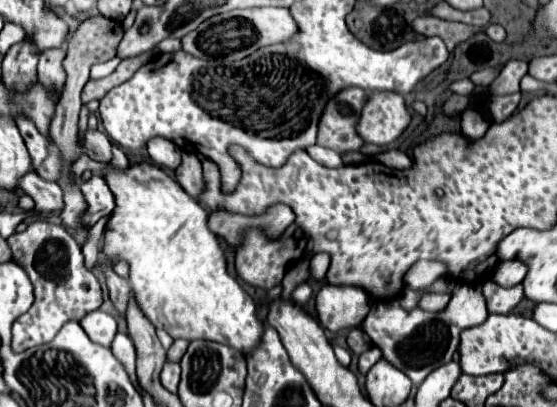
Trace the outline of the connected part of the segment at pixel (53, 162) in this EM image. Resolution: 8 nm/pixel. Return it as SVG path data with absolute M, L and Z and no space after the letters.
M49 137L49 155L43 161L43 167L37 167L35 173L45 181L53 181L53 183L57 183L57 177L61 177L61 149L53 145L51 137Z

